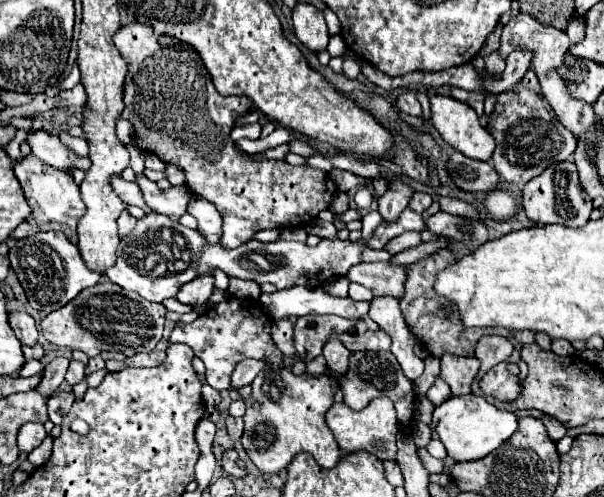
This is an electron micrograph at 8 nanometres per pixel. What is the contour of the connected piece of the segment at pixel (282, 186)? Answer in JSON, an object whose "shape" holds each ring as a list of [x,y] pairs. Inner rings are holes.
{"shape":[[[132,22],[122,26],[114,34],[114,44],[128,64],[128,76],[124,82],[124,112],[122,118],[130,120],[134,126],[134,144],[144,152],[156,154],[168,164],[176,164],[186,172],[188,188],[210,200],[222,220],[224,234],[220,242],[228,248],[236,248],[252,238],[256,230],[262,228],[286,228],[286,226],[306,226],[316,220],[320,210],[326,210],[334,198],[334,182],[322,170],[310,166],[292,166],[286,160],[262,160],[250,162],[240,156],[238,146],[230,140],[230,130],[234,120],[248,112],[252,102],[244,96],[222,96],[216,92],[212,78],[202,64],[196,50],[184,42],[168,36],[158,36],[150,24]]]}

